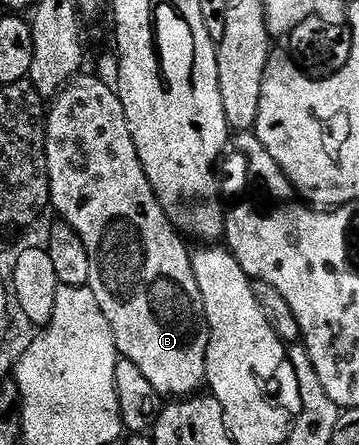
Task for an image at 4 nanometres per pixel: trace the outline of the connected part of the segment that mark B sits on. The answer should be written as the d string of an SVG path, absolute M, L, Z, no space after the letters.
M79 76L74 79L50 103L51 111L47 114L47 127L41 130L41 158L45 163L45 177L47 179L47 193L49 195L50 209L55 209L59 213L58 217L66 222L80 238L80 244L84 246L84 254L88 257L88 280L86 289L90 290L91 295L97 300L101 312L111 329L111 335L115 341L115 349L126 361L132 362L153 387L156 394L160 396L170 396L172 399L179 400L184 396L191 396L196 393L198 386L202 387L205 382L207 372L207 356L205 353L205 342L201 337L201 330L195 327L197 322L197 302L193 297L193 279L191 276L191 257L189 250L183 247L184 239L180 231L172 226L163 211L163 206L155 199L155 194L151 191L143 166L140 164L137 150L131 140L129 124L123 115L123 105L118 93L112 87L99 81L98 77L83 78Z

